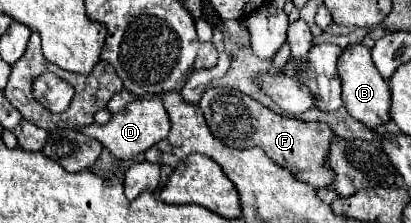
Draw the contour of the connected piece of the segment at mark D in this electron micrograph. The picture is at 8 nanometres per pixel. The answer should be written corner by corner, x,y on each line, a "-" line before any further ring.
145,96
145,98
133,100
119,114
113,114
111,120
105,126
91,124
87,128
79,128
79,132
83,132
89,138
101,142
119,160
131,160
137,154
141,154
141,152
149,150
151,146
155,146
157,142
165,140
169,136
169,132
171,132
171,122
169,122
169,116
167,116
167,110
163,106
161,96
151,96
151,98

